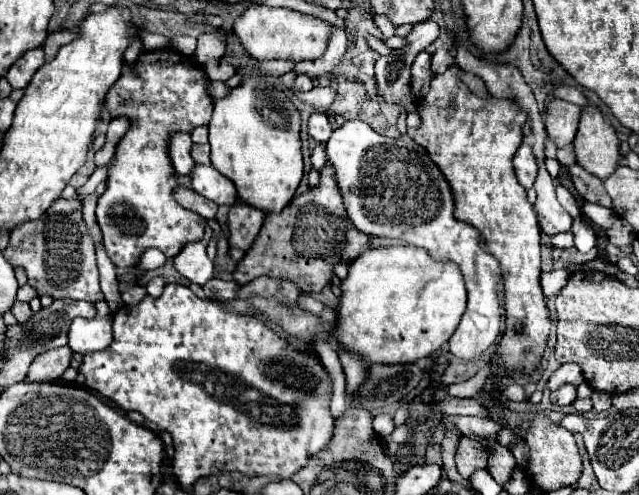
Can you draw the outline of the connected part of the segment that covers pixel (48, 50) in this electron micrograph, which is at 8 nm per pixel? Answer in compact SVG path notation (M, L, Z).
M75 26L75 28L71 28L71 30L67 30L67 32L49 34L49 36L47 36L47 40L45 40L45 44L43 44L45 60L53 60L53 58L55 58L55 54L59 52L59 48L61 48L63 44L69 44L71 40L75 40L79 34L81 34L81 30L79 30L77 26Z

